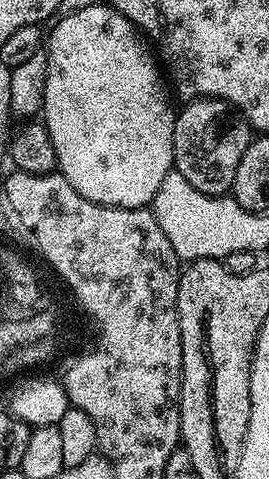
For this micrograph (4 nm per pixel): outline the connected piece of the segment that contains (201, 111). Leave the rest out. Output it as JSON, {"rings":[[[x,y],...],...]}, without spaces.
{"rings":[[[198,97],[180,106],[174,116],[175,131],[173,132],[173,169],[191,183],[199,191],[212,197],[228,194],[235,183],[235,171],[239,171],[239,159],[243,159],[243,151],[247,151],[251,140],[251,126],[236,109],[227,101],[218,97]]]}

